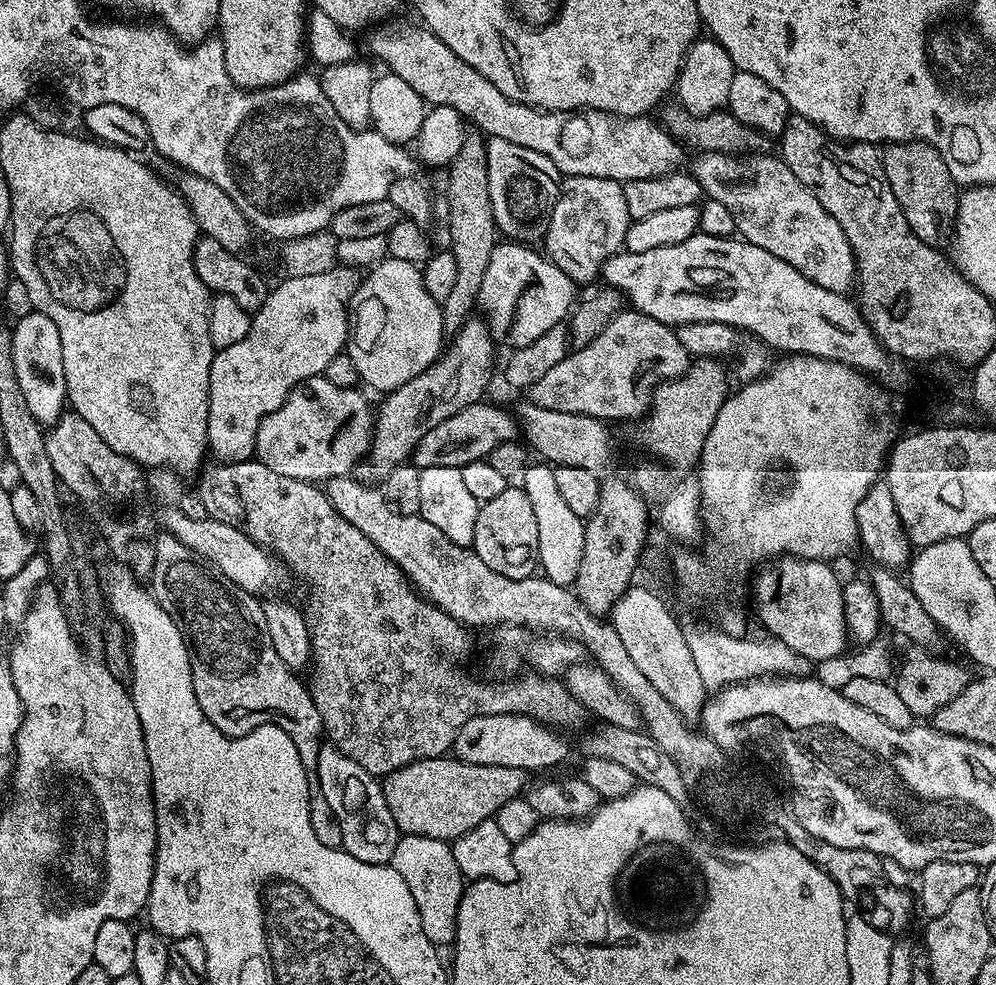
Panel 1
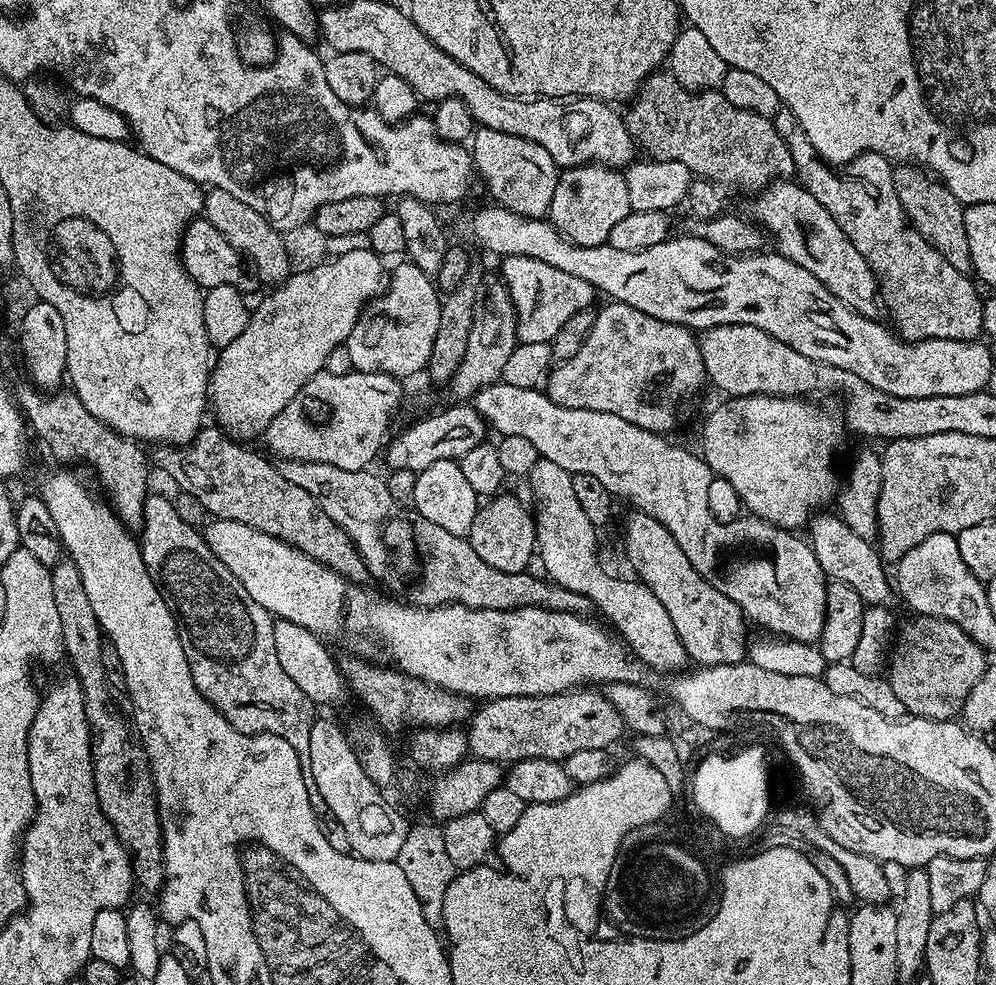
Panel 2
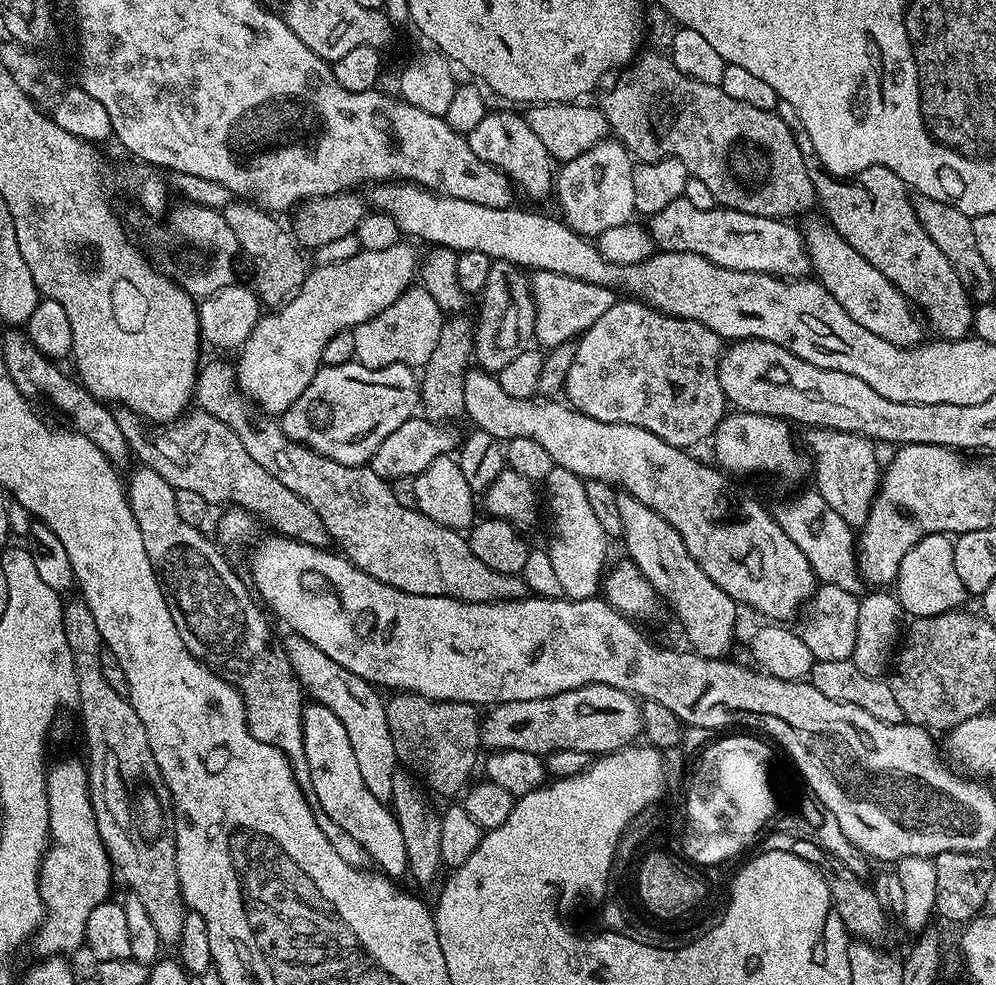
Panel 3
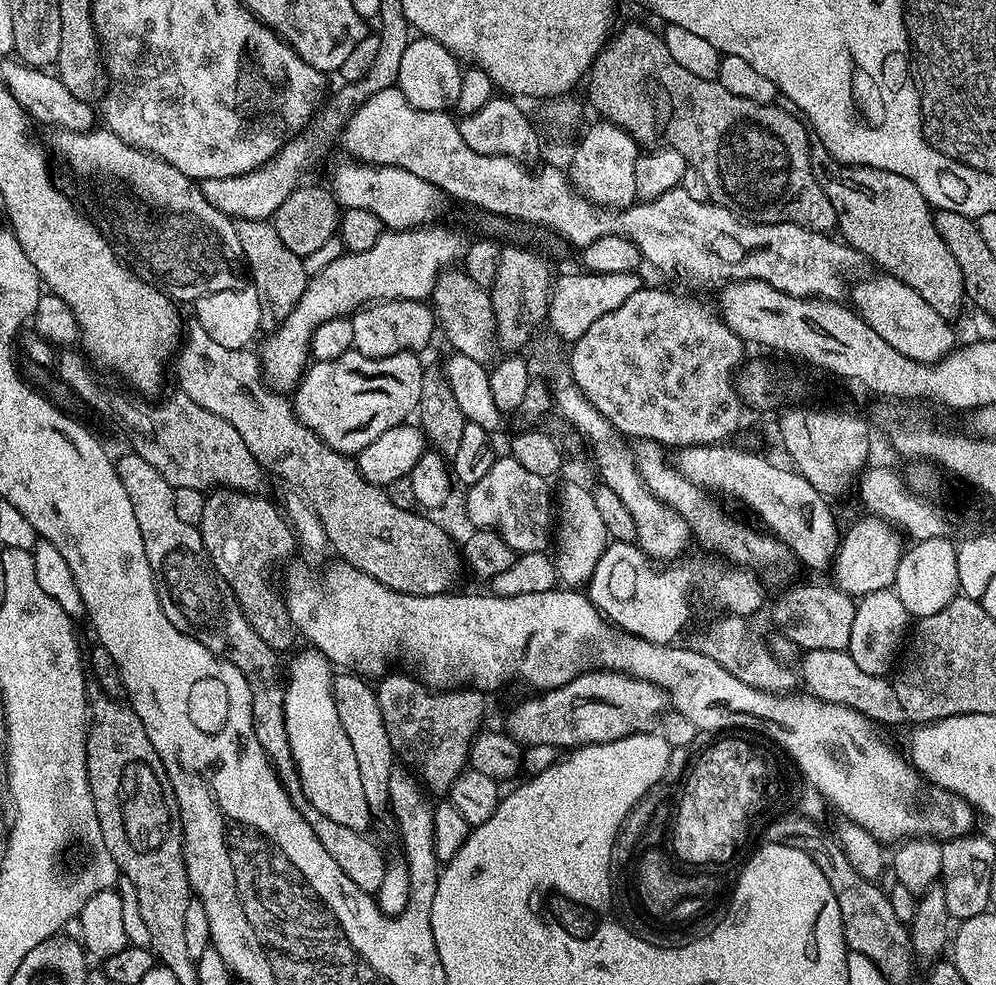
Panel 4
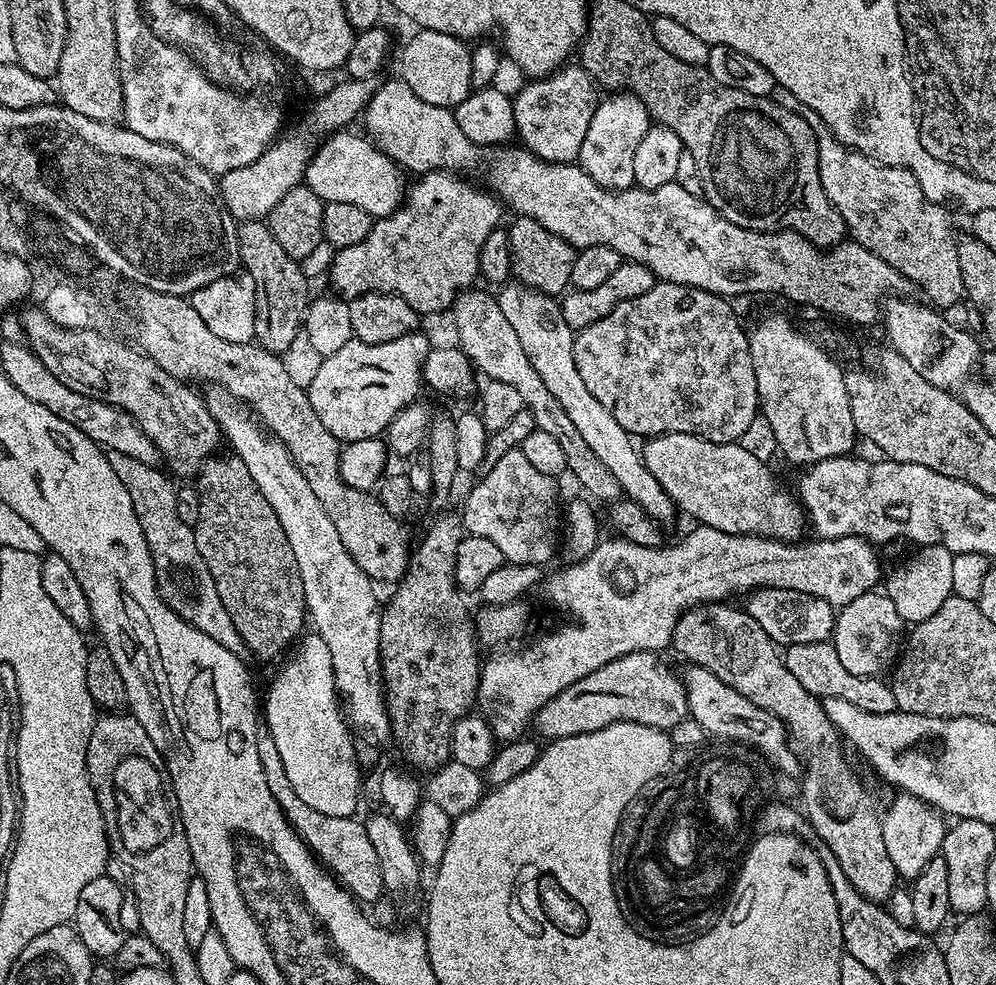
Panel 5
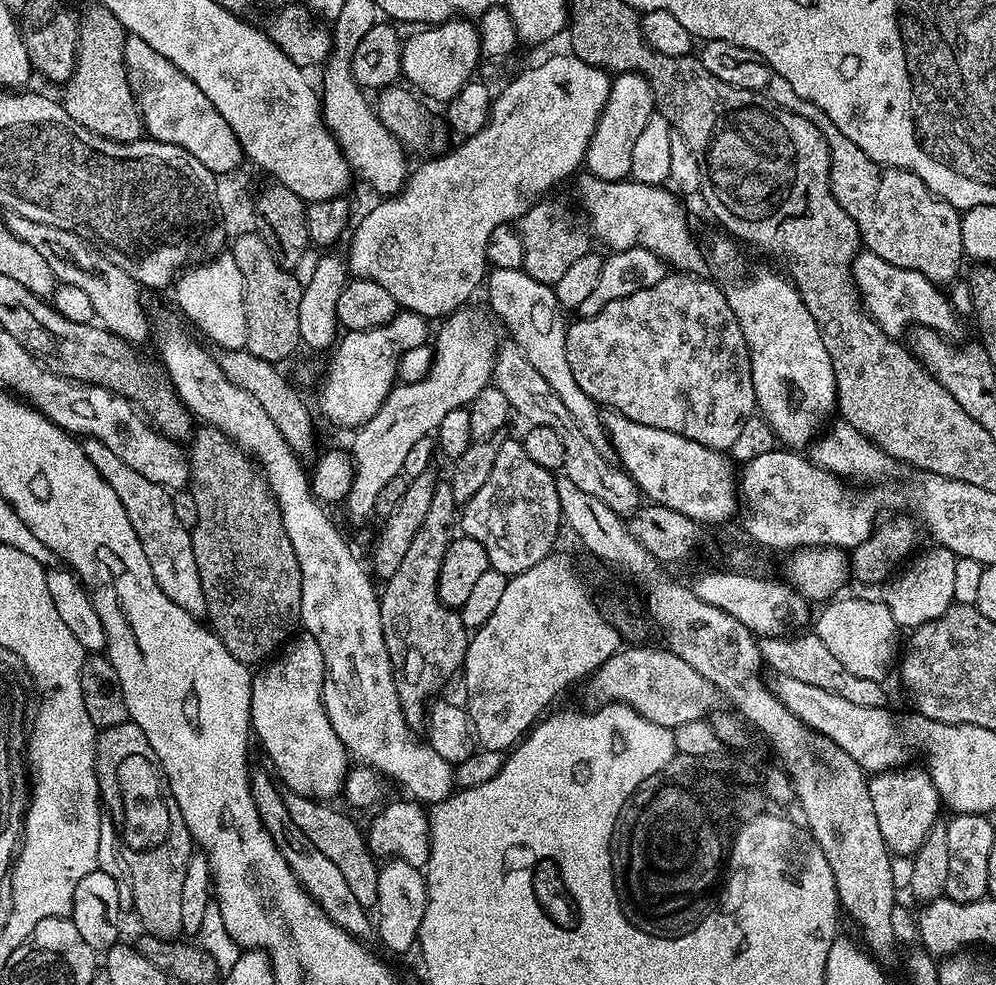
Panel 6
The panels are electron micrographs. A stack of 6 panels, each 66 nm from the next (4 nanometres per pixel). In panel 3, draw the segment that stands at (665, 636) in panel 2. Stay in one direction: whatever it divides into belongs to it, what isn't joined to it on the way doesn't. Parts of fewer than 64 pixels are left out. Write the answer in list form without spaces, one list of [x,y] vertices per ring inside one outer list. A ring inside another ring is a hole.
[[[554,466],[544,481],[550,510],[550,536],[546,551],[562,585],[564,596],[572,600],[595,599],[602,588],[604,562],[610,538],[599,525],[587,500],[584,480],[564,467]]]

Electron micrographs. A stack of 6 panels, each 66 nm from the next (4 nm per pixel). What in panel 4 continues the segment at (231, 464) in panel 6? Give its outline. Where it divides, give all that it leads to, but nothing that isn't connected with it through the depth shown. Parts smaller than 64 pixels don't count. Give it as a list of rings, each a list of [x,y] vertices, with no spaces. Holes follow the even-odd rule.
[[[214,488],[204,497],[202,522],[198,527],[208,559],[240,603],[240,609],[251,622],[258,638],[262,638],[262,642],[266,642],[266,646],[270,646],[278,654],[284,654],[291,646],[292,639],[297,639],[298,633],[288,613],[287,599],[282,595],[281,589],[279,592],[268,579],[271,578],[276,564],[282,563],[292,551],[297,551],[298,545],[285,513],[277,505],[276,508],[270,501],[263,500],[260,494],[239,492],[233,488]]]

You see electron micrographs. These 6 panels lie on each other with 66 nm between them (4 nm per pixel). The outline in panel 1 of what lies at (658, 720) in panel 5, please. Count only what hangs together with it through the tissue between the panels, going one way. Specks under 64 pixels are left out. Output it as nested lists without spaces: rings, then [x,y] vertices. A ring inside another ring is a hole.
[[[514,712],[472,716],[456,735],[454,756],[474,766],[510,766],[535,774],[539,768],[552,768],[568,756],[568,744],[557,729],[540,721]]]

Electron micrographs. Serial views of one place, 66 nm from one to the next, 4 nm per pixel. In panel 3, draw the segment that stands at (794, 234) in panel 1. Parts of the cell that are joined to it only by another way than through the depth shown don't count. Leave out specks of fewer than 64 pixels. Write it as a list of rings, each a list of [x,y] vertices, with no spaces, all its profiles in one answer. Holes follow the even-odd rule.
[[[819,219],[806,232],[808,262],[817,281],[846,310],[852,321],[884,341],[894,342],[894,346],[915,348],[925,339],[926,333],[925,321],[918,315],[917,309],[896,289],[894,282],[890,282],[880,270],[862,258],[854,246],[846,243],[827,219]]]

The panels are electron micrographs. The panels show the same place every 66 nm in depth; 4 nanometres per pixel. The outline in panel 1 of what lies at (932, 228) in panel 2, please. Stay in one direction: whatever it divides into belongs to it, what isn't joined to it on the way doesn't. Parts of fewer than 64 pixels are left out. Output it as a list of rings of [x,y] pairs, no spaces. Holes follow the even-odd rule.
[[[907,140],[905,144],[888,144],[880,161],[886,170],[886,182],[890,182],[890,190],[894,190],[894,198],[898,198],[898,206],[902,206],[906,222],[910,222],[910,230],[914,230],[922,242],[943,245],[944,235],[947,232],[949,235],[956,218],[958,185],[952,179],[942,154],[938,154],[932,144]]]

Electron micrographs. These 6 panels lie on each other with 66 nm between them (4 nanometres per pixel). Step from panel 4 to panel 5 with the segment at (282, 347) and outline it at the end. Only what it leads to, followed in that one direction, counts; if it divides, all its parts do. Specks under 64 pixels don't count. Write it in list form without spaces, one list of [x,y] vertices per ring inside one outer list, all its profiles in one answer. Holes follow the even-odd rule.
[[[445,171],[423,173],[417,179],[420,181],[407,189],[406,203],[388,216],[379,217],[362,242],[336,249],[330,269],[331,291],[341,298],[361,296],[367,292],[395,292],[418,314],[447,313],[456,297],[477,283],[480,276],[478,254],[482,252],[482,242],[486,242],[488,235],[501,223],[500,201],[491,191],[475,188],[462,177]]]

